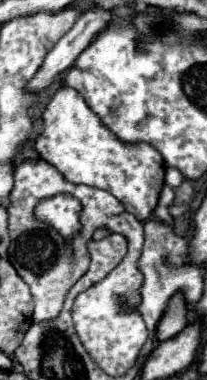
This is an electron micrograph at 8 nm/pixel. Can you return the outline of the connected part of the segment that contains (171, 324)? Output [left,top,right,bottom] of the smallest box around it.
[158,292,188,342]

